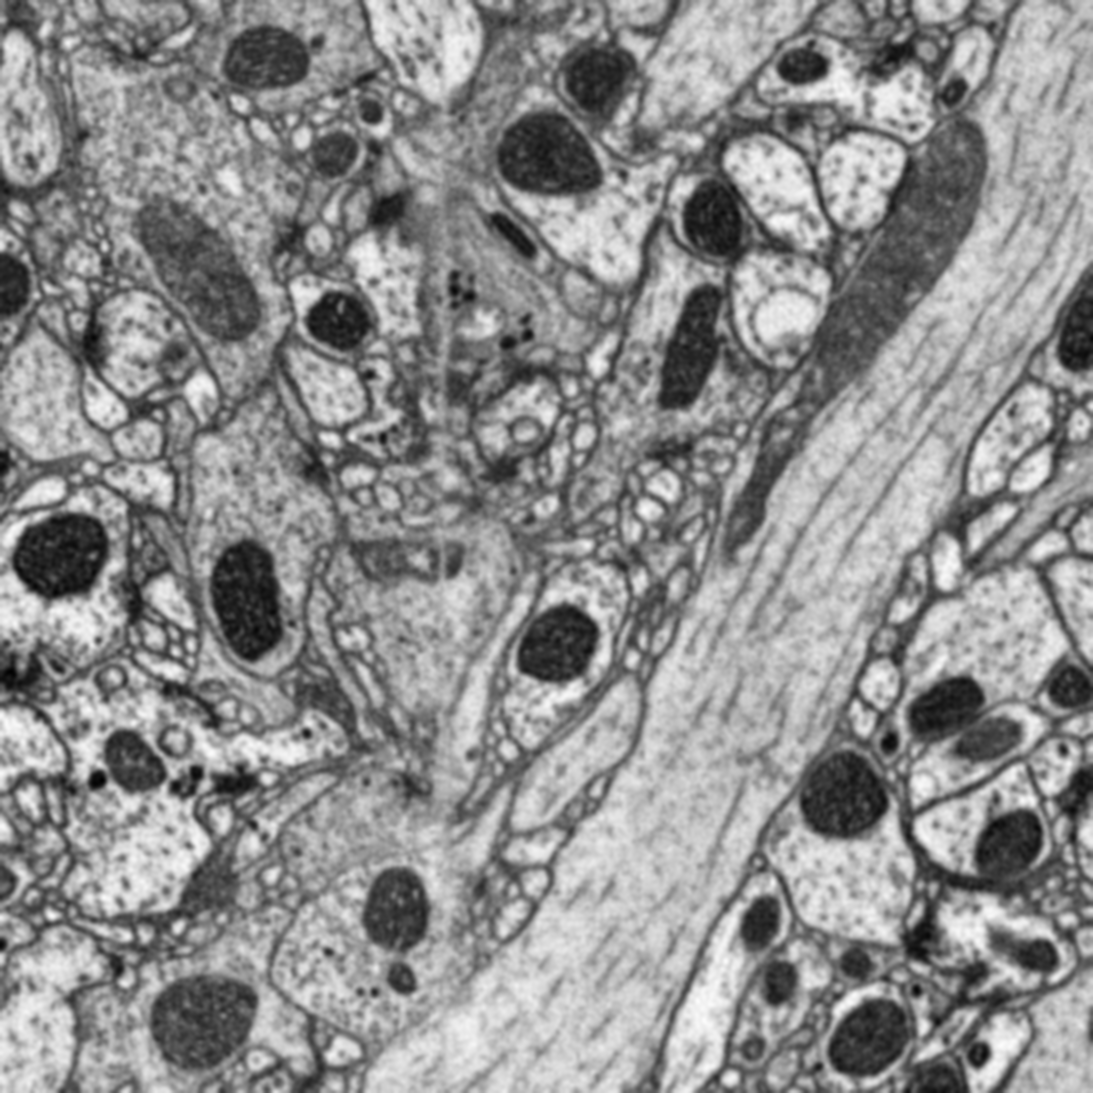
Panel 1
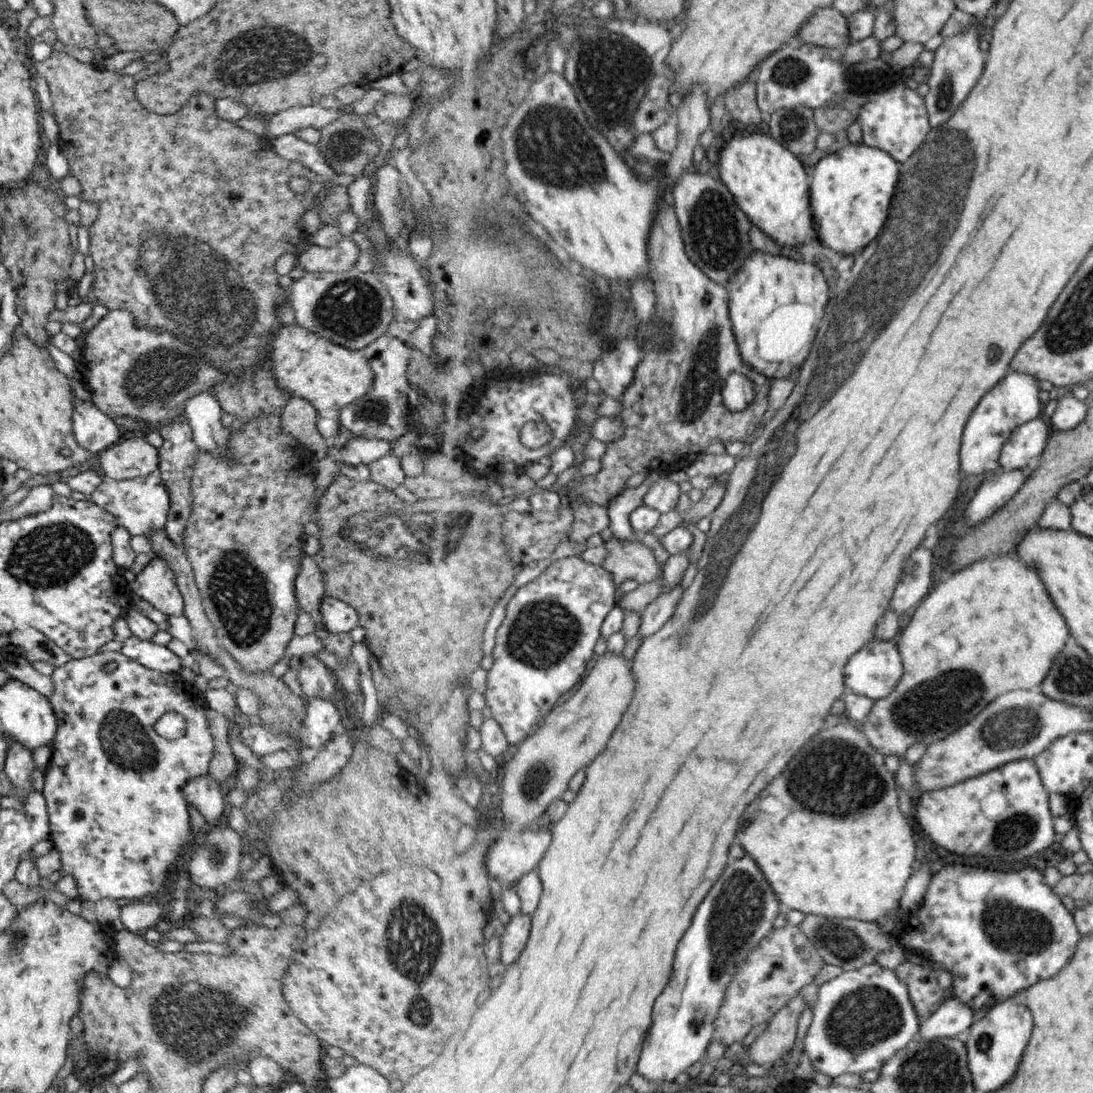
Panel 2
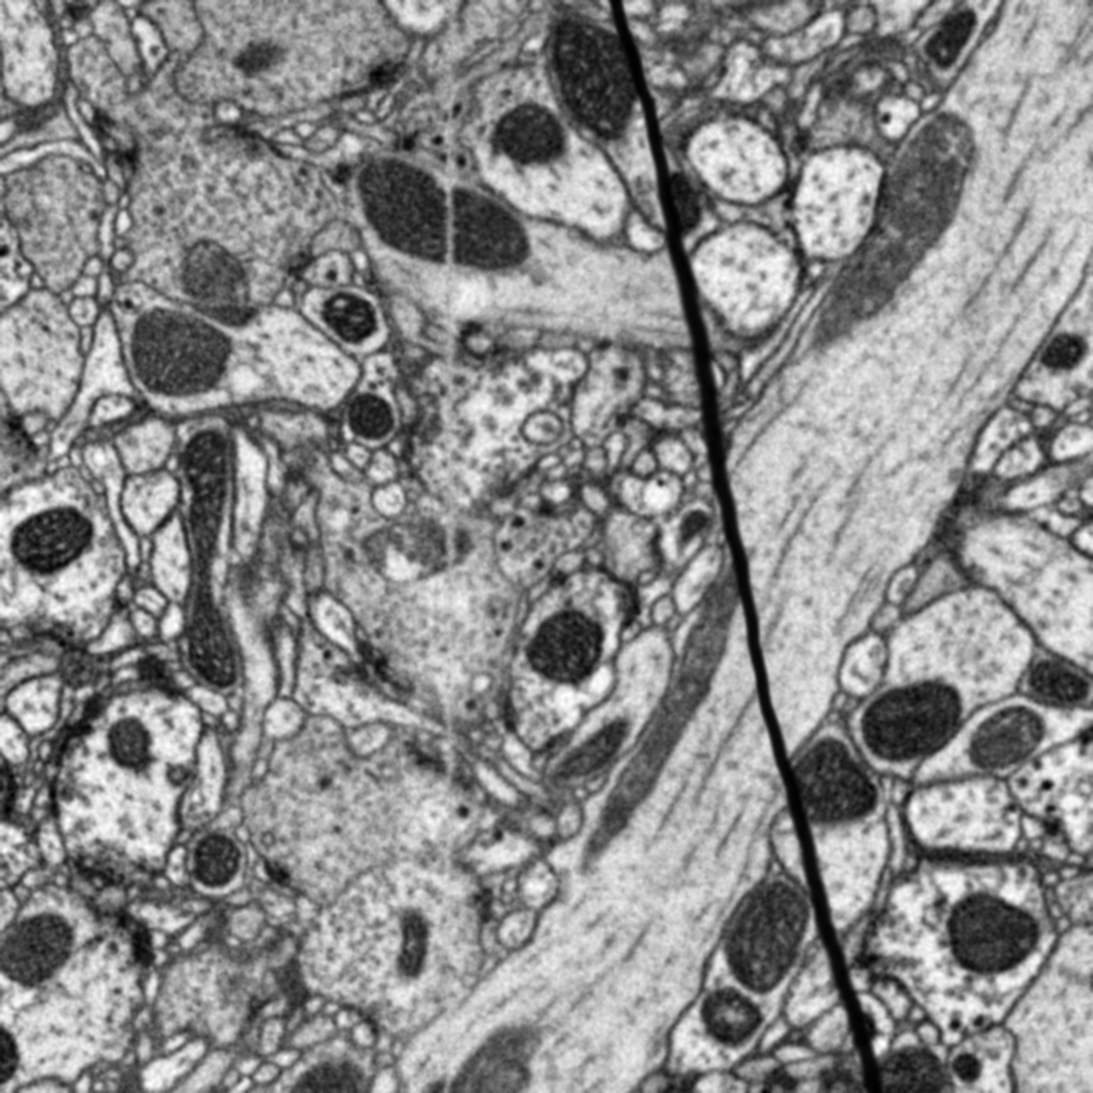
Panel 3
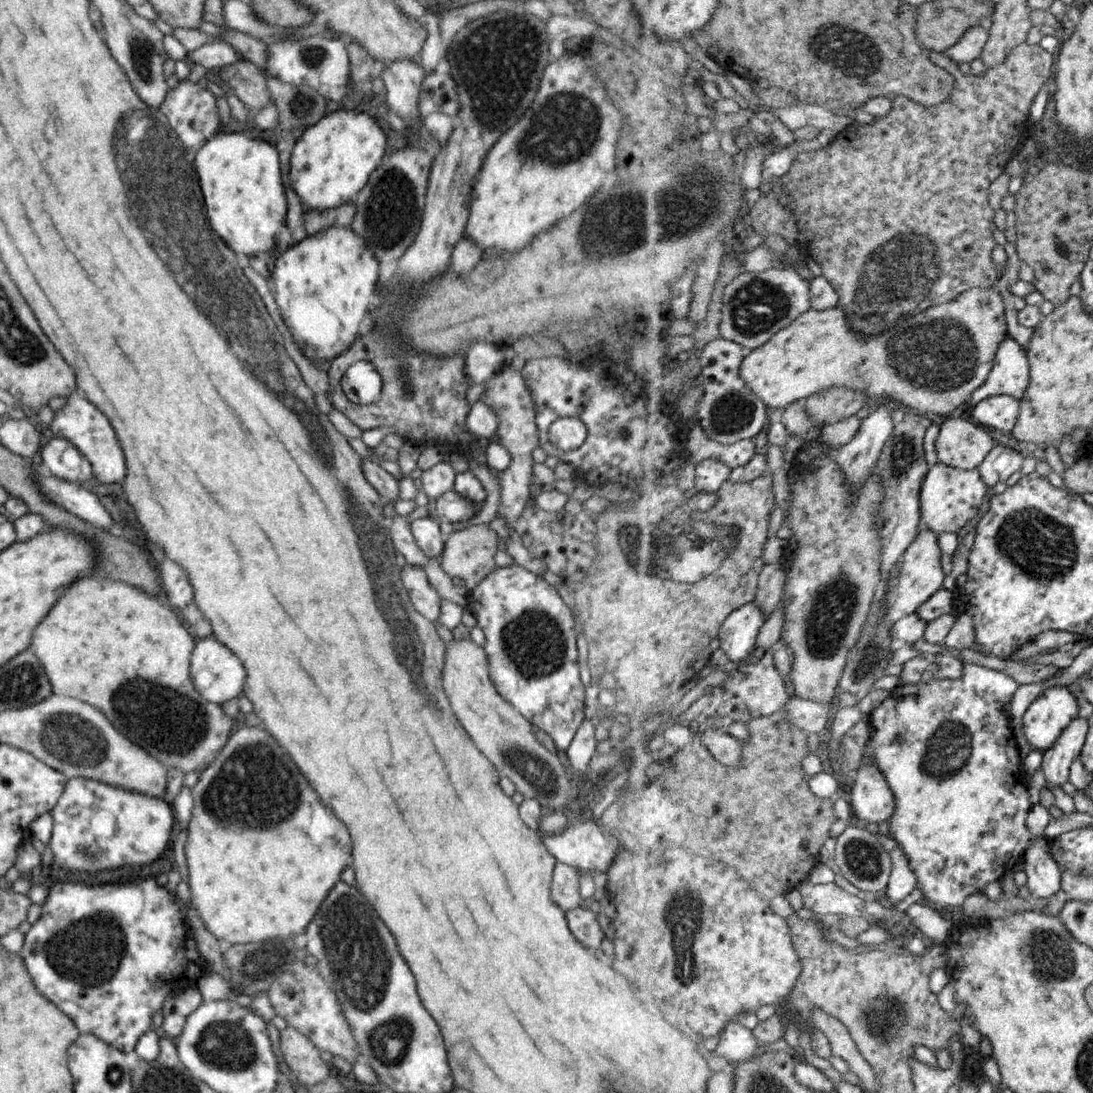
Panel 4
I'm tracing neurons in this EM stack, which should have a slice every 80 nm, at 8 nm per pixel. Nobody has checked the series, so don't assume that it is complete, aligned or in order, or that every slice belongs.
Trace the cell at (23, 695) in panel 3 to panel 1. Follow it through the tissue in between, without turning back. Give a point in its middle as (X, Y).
(18, 742)

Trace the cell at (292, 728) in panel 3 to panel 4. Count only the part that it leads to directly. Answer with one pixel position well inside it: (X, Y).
(809, 717)

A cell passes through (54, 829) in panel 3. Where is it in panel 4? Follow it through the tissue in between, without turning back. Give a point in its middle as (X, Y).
(1043, 875)

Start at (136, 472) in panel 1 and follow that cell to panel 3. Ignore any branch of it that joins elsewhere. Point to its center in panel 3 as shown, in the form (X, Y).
(145, 501)

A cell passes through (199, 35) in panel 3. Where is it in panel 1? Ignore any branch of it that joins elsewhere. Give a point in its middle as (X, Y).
(155, 19)

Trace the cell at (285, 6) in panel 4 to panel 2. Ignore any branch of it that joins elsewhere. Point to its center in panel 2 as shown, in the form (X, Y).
(831, 29)

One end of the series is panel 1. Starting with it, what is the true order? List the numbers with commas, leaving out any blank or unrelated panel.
1, 2, 4, 3

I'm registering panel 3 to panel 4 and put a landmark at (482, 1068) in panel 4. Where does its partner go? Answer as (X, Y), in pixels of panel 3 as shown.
(633, 1058)

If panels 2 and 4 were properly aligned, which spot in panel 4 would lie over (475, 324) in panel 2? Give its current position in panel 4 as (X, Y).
(637, 322)

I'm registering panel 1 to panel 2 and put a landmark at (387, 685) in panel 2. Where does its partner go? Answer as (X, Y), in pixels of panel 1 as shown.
(396, 704)

